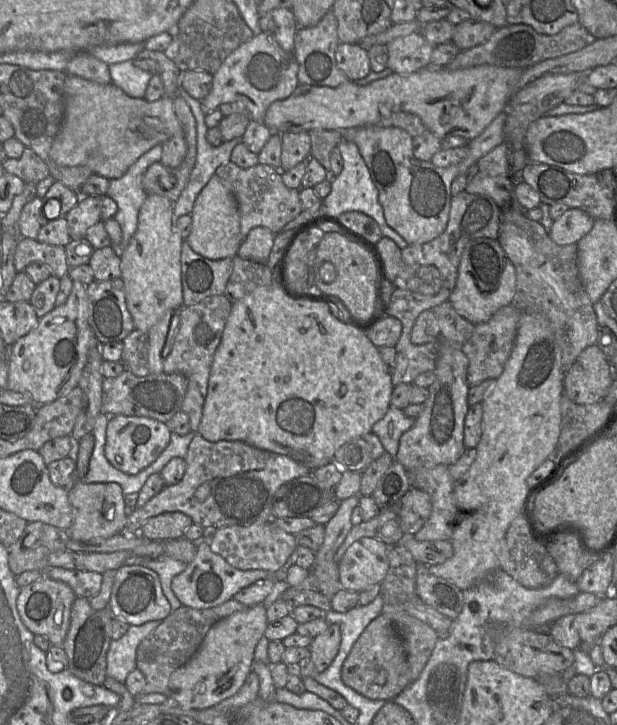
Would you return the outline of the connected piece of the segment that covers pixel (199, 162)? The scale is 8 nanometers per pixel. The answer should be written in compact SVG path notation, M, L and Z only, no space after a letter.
M179 88L178 95L183 98L196 120L196 161L190 174L188 183L180 197L173 204L173 213L176 217L191 214L195 200L216 169L230 161L233 148L241 142L241 138L223 141L219 146L211 145L206 134L208 127L205 124L205 113L202 102L191 97L183 88Z

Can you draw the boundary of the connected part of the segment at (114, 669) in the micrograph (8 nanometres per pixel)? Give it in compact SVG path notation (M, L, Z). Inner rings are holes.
M150 621L142 625L130 625L126 634L112 640L107 652L107 676L125 683L127 676L136 668L136 654L140 643L153 632L161 621Z

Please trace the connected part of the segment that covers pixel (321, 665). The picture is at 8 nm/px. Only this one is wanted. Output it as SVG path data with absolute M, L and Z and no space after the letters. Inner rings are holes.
M329 624L326 631L313 638L309 648L310 658L318 673L323 672L334 660L341 643L338 624Z

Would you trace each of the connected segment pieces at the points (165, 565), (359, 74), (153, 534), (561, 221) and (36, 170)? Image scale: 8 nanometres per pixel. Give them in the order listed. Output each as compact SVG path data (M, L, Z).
M133 556L125 561L128 565L141 565L155 571L160 579L164 595L168 599L172 611L182 606L182 603L174 594L171 583L174 576L185 570L187 564L167 556L160 558L148 558Z
M340 43L335 57L338 67L350 81L362 79L372 71L368 52L359 44Z
M165 512L149 518L139 534L148 540L171 540L184 537L192 524L192 519L182 512Z
M569 208L554 221L550 238L558 245L577 244L594 225L595 219L583 210Z
M28 147L24 149L20 158L7 157L1 165L5 173L19 177L26 184L37 184L49 176L46 163Z

